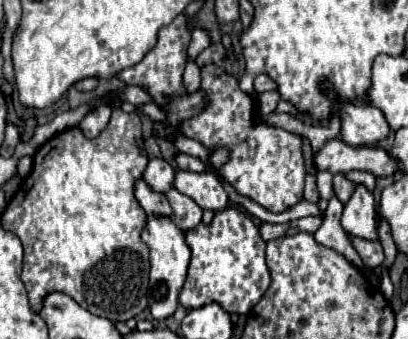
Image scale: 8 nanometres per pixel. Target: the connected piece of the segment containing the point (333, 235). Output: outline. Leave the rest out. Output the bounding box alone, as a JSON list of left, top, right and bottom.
[314,197,362,269]

